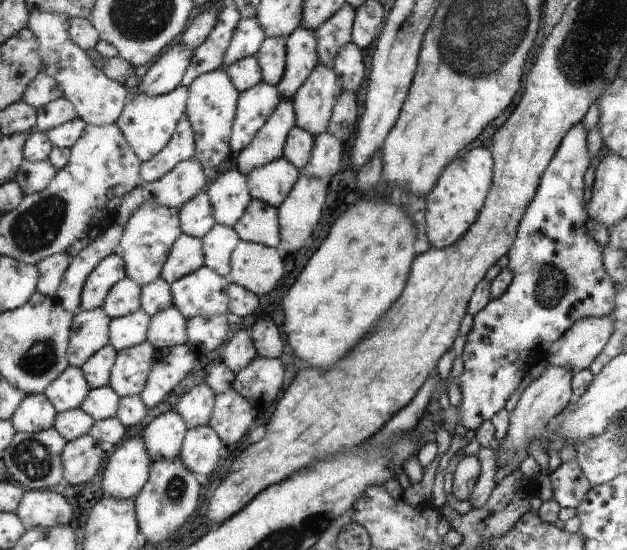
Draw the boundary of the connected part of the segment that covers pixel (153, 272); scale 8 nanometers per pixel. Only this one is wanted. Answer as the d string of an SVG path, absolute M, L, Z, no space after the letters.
M145 203L130 218L122 238L120 253L123 254L128 265L128 276L136 280L142 288L159 279L167 255L181 233L178 209Z

